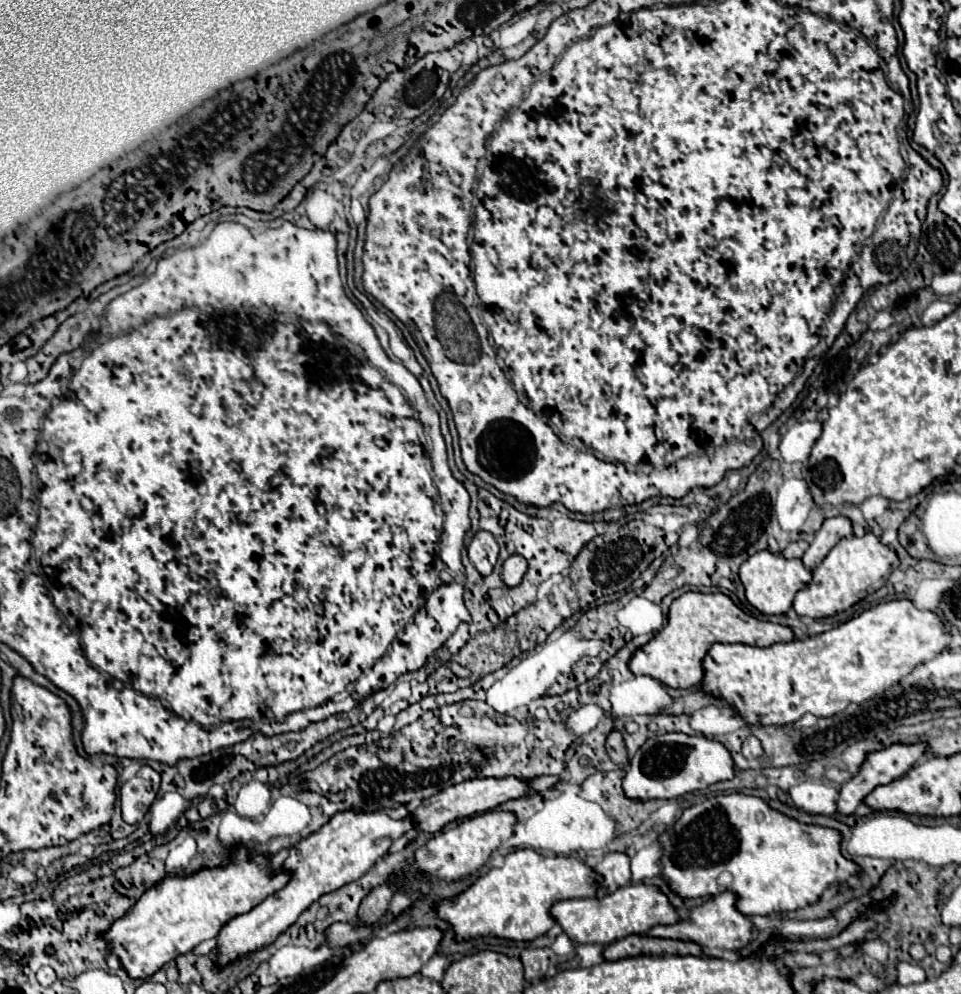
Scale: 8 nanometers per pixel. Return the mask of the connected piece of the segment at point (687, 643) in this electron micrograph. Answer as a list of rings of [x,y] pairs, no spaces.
[[[687,591],[669,605],[667,625],[635,655],[629,659],[629,669],[635,675],[649,675],[673,689],[687,689],[699,685],[703,677],[701,659],[713,643],[745,643],[757,647],[769,647],[779,641],[795,639],[793,631],[783,625],[769,621],[759,621],[743,613],[733,601],[723,593],[699,593]]]

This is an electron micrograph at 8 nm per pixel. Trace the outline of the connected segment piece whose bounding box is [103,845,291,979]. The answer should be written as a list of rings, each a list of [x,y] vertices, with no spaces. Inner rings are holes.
[[[239,845],[231,851],[229,863],[223,867],[203,867],[187,877],[165,877],[147,889],[129,913],[115,921],[103,937],[109,941],[111,951],[119,955],[129,977],[151,977],[177,955],[189,953],[205,939],[217,937],[223,925],[235,915],[251,911],[265,897],[283,889],[291,871],[271,869],[269,865],[271,855],[253,853],[245,845]]]

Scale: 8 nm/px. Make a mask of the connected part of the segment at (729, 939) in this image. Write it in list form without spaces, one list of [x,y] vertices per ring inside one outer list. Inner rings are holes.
[[[725,891],[707,903],[695,907],[691,917],[681,919],[673,925],[657,925],[647,935],[663,937],[663,939],[681,939],[681,941],[695,941],[701,947],[717,947],[717,949],[743,949],[751,943],[751,933],[755,931],[751,917],[743,915],[737,909],[737,895],[733,891]]]

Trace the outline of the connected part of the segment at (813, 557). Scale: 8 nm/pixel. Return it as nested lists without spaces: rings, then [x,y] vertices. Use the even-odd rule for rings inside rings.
[[[847,517],[825,519],[823,527],[815,535],[815,541],[809,545],[809,549],[803,555],[803,565],[807,569],[815,569],[843,537],[851,537],[851,535],[853,535],[851,521]]]

